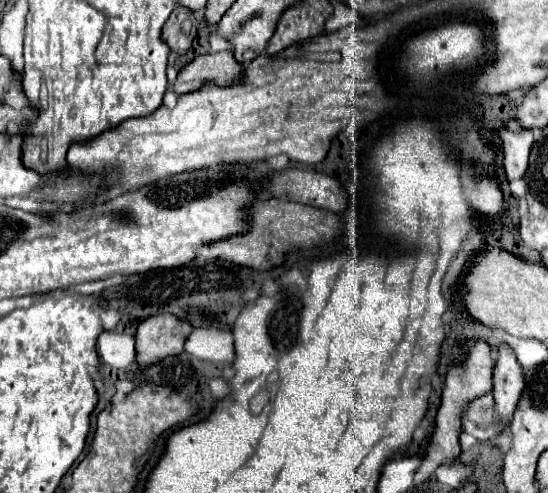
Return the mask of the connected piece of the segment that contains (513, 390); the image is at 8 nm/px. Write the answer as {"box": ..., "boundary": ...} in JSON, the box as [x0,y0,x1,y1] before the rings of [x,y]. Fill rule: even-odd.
{"box":[494,344,524,424],"boundary":[[[508,344],[498,346],[498,362],[494,368],[494,400],[496,400],[496,412],[508,424],[512,420],[512,414],[516,410],[516,404],[520,400],[522,388],[524,388],[524,372],[522,366],[516,360],[514,350]]]}

